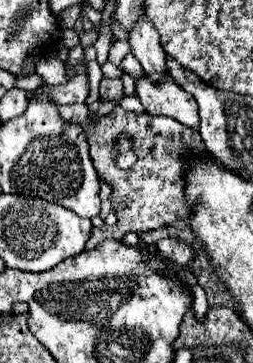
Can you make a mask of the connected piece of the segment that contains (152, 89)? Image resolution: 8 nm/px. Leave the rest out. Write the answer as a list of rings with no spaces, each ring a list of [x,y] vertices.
[[[167,75],[163,83],[151,83],[147,77],[135,81],[137,97],[141,99],[145,111],[149,115],[163,115],[177,119],[185,127],[197,129],[199,115],[197,115],[197,101],[185,93],[175,81]]]

